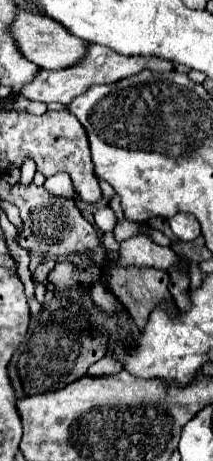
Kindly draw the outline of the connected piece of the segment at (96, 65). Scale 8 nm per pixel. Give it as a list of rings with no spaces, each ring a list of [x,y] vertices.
[[[89,45],[87,51],[87,59],[83,59],[79,65],[75,67],[67,67],[61,71],[39,71],[37,79],[33,83],[29,83],[29,87],[21,89],[21,95],[33,101],[43,101],[43,103],[71,103],[75,97],[83,95],[89,91],[89,87],[93,85],[113,85],[121,79],[127,79],[131,75],[141,73],[143,69],[149,71],[157,71],[157,73],[165,73],[165,71],[173,71],[173,63],[165,61],[165,59],[157,59],[157,57],[125,57],[125,55],[117,55],[117,51],[109,49],[109,47],[101,47],[101,45]]]

